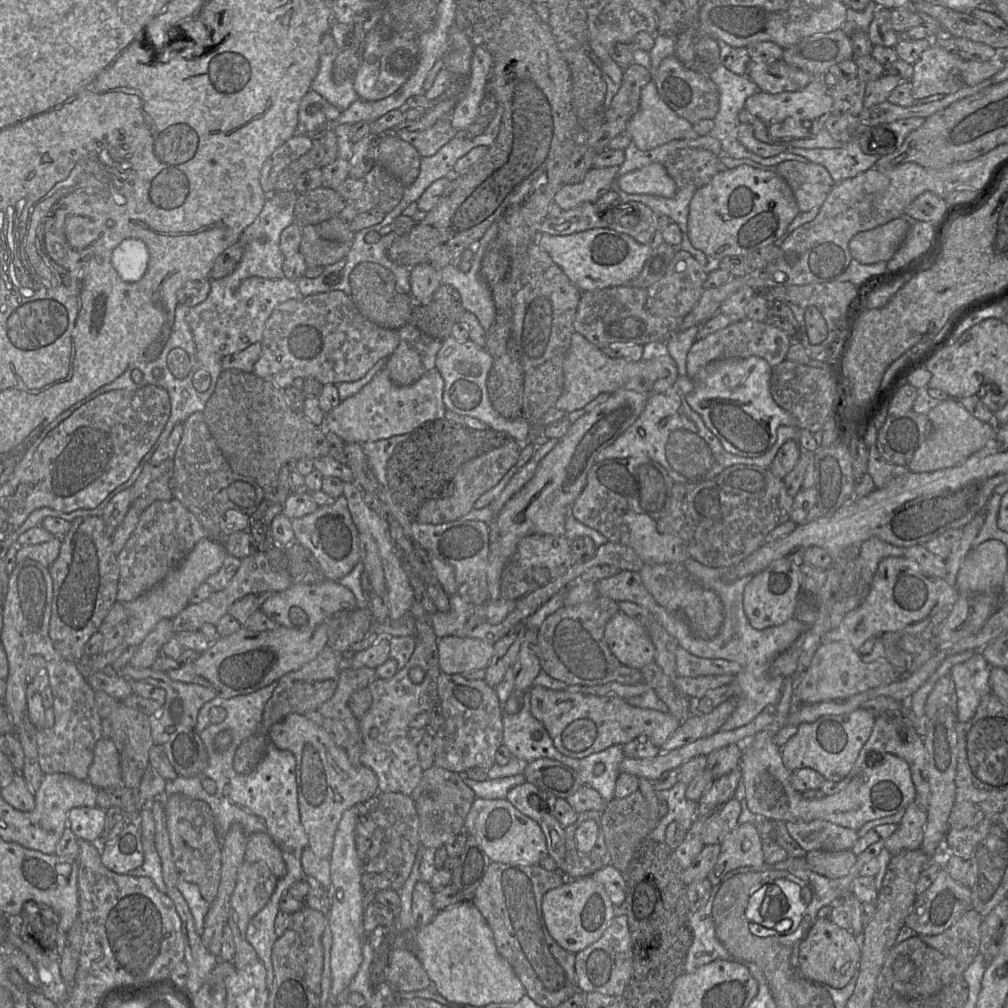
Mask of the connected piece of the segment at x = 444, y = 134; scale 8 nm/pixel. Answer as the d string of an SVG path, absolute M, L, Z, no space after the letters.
M451 115L442 117L433 126L423 131L408 131L404 128L393 131L400 139L413 145L421 157L435 155L459 133L451 124Z

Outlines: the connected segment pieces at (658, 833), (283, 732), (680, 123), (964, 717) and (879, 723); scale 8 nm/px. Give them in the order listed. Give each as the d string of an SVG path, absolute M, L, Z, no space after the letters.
M677 782L668 790L657 791L657 799L665 799L667 802L668 812L651 831L649 839L665 842L666 828L672 821L680 823L685 830L690 829L698 813L698 803L687 799L687 787L688 785Z
M289 714L283 720L272 725L270 739L278 749L290 751L296 759L298 806L301 823L308 836L308 848L318 858L329 859L334 846L335 833L344 812L375 796L379 792L378 778L370 768L363 764L353 766L346 750L338 747L326 730L302 714Z
M653 80L641 90L637 112L627 122L626 131L642 151L648 151L675 139L695 139L698 134L661 98Z
M980 652L952 668L949 676L957 701L958 722L971 720L982 699L991 694L990 670L991 666Z
M885 712L875 718L871 735L861 748L856 760L855 768L857 768L858 773L866 766L869 766L870 753L877 753L878 755L883 755L885 753L894 754L908 763L916 790L914 801L920 809L926 811L931 793L927 772L927 752L923 737L917 733L914 727L910 728L902 712Z

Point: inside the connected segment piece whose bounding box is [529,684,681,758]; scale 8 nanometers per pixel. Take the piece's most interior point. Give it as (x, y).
(580, 724)

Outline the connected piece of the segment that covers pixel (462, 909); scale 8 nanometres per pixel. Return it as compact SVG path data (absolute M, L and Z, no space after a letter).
M464 900L454 906L438 911L426 926L414 932L415 955L421 962L438 993L451 1003L458 1005L485 1006L492 1002L518 1002L526 990L511 965L497 950L493 932L486 919L473 904Z

